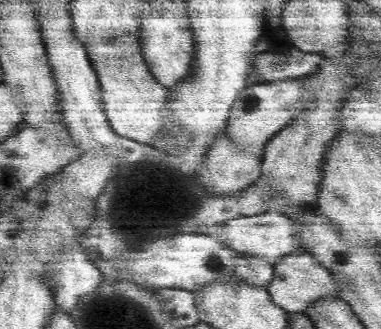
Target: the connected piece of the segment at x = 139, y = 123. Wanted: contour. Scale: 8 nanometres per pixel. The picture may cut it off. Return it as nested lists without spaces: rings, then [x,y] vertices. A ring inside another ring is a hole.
[[[139,27],[132,35],[104,37],[98,43],[86,45],[86,53],[90,55],[97,80],[100,81],[103,110],[108,115],[109,127],[121,137],[150,144],[158,137],[158,132],[162,131],[162,107],[166,103],[169,88],[160,85],[158,79],[146,69],[139,37]]]

